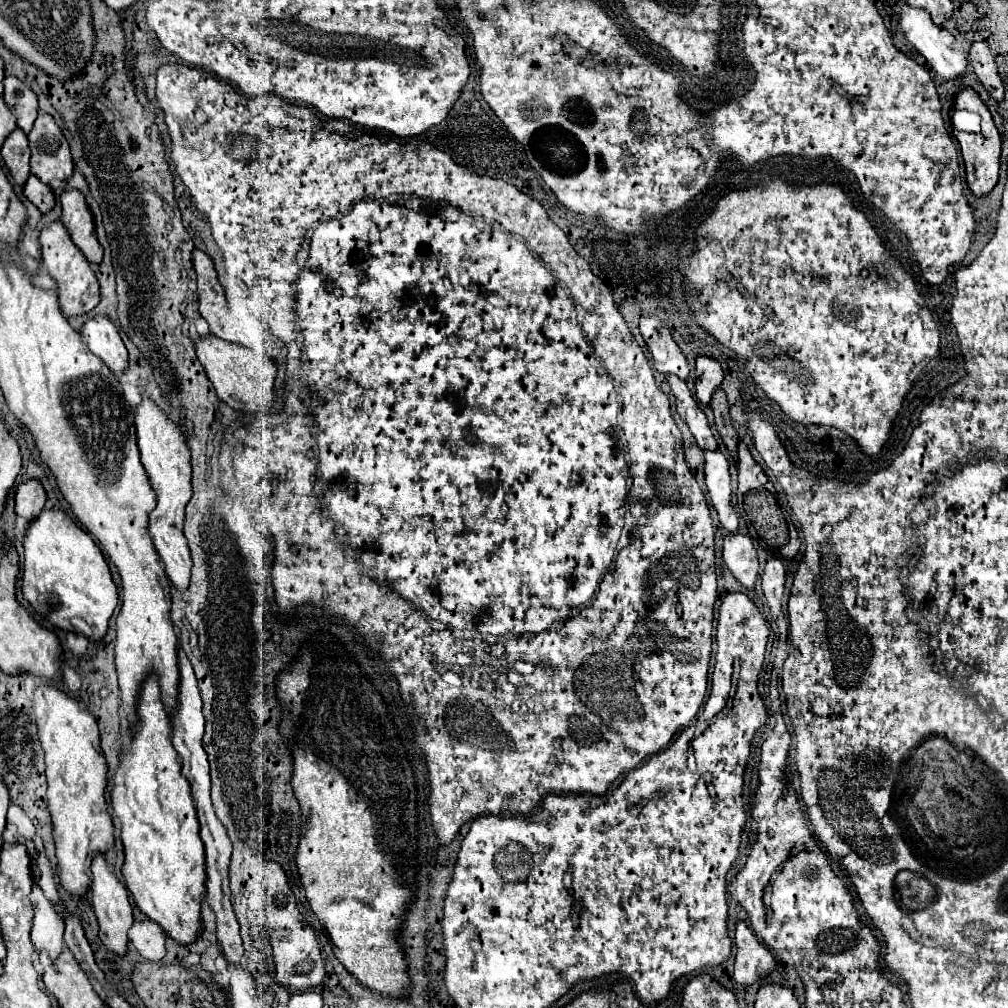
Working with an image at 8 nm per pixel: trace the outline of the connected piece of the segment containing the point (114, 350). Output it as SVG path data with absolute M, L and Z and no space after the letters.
M97 315L87 319L83 323L81 337L85 339L89 351L101 357L113 373L119 373L127 367L127 349L109 315Z

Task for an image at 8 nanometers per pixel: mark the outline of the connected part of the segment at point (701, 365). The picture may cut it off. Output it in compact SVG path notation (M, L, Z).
M699 355L695 361L697 369L697 381L695 381L695 393L701 403L709 403L713 391L721 385L723 381L723 371L721 365L707 355Z

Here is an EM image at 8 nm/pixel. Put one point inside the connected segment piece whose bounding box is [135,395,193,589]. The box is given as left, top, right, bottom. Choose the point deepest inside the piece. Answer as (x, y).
(164, 454)

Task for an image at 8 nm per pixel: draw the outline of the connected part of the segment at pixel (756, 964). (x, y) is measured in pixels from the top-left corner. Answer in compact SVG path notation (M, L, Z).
M737 921L735 927L735 947L735 981L739 985L753 985L775 969L773 953L759 943L743 921Z

